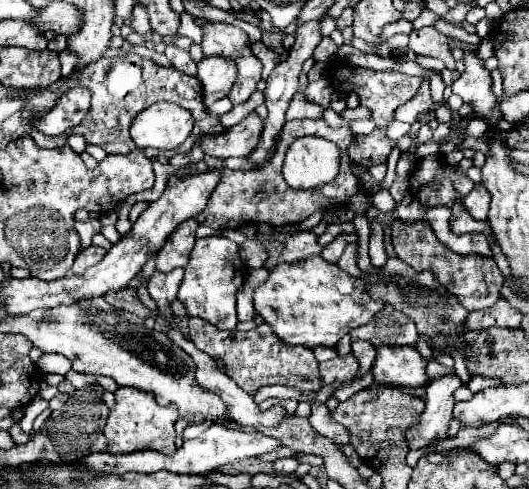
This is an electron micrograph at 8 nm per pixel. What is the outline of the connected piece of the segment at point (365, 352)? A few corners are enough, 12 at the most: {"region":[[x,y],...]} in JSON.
{"region":[[353,338],[351,351],[360,364],[358,380],[371,368],[376,348]]}

